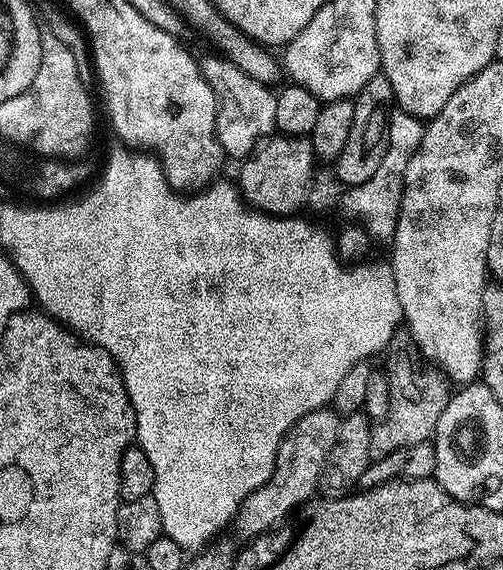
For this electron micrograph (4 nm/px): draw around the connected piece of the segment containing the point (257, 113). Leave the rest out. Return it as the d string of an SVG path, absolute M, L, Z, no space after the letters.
M221 54L201 57L200 67L202 77L212 86L214 97L218 100L216 114L216 134L227 157L249 156L254 147L262 139L275 131L276 122L276 95L267 85L256 82L256 78L248 78L240 66L233 64Z

